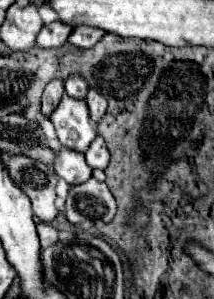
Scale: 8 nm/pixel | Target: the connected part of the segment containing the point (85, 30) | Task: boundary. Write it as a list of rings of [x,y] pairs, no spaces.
[[[74,27],[74,31],[72,31],[68,41],[72,45],[76,45],[76,47],[90,49],[104,37],[104,33],[106,31],[98,31],[98,27]]]

